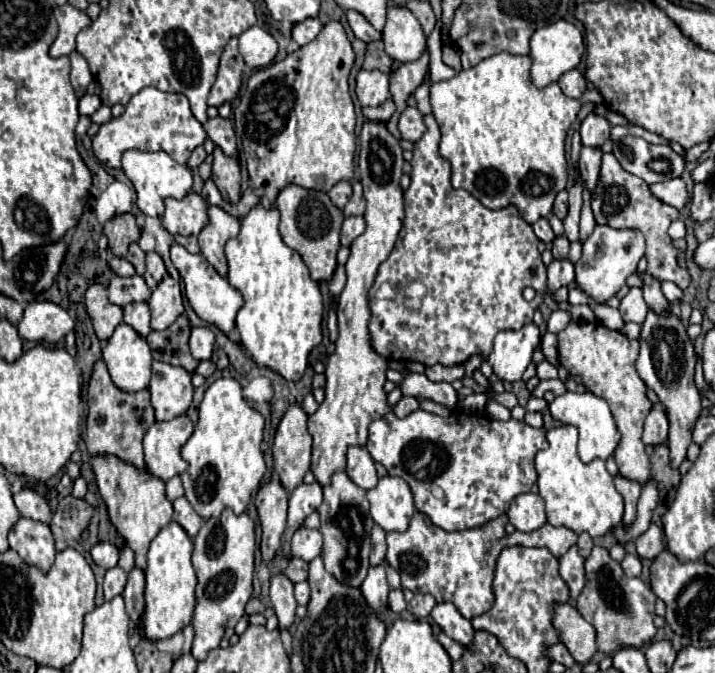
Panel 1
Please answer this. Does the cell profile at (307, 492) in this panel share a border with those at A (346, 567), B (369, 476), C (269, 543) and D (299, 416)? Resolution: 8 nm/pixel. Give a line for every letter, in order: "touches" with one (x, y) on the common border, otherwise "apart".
A: touches (322, 498)
B: apart
C: touches (285, 524)
D: touches (295, 488)

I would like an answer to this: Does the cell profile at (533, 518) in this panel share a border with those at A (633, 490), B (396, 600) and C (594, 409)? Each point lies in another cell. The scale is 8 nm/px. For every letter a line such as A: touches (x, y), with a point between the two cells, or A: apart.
A: apart
B: apart
C: apart

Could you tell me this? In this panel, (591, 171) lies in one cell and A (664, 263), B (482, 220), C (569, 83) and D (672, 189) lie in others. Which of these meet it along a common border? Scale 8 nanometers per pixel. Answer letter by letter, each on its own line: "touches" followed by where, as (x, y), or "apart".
A: touches (598, 173)
B: apart
C: apart
D: apart

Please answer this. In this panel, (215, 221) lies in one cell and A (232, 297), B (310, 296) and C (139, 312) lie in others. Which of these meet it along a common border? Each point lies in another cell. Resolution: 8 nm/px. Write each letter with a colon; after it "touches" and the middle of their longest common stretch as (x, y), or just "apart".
A: touches (212, 265)
B: touches (225, 246)
C: apart

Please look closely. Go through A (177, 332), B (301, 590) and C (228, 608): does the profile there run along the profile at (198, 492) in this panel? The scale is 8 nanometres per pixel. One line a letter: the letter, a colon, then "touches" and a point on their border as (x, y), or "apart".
A: apart
B: apart
C: touches (226, 509)

